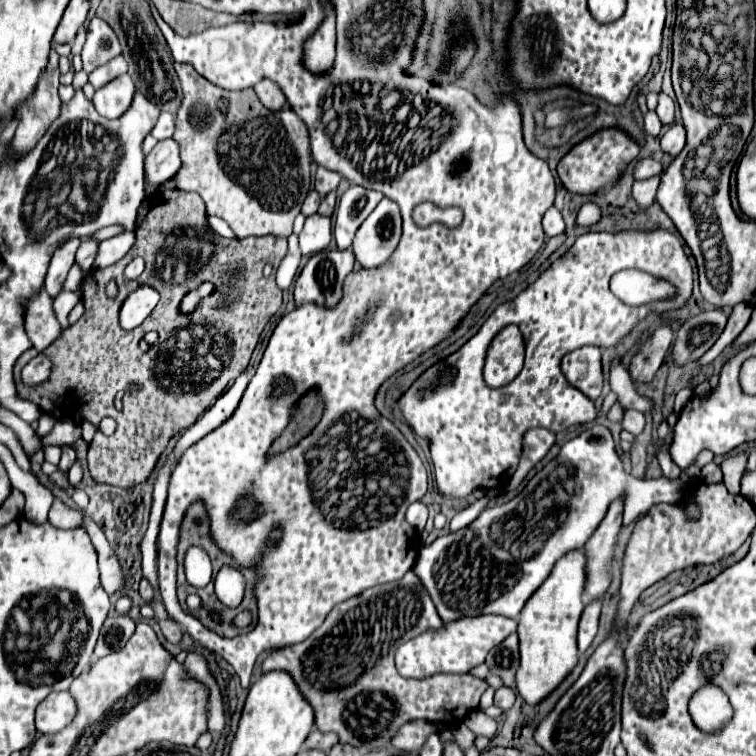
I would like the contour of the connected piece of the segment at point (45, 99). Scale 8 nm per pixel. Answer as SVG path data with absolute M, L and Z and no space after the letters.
M52 48L48 70L40 78L40 88L36 88L36 94L24 104L24 110L20 110L20 124L16 128L16 134L12 138L12 150L10 156L16 160L22 154L32 152L32 148L38 144L38 140L46 134L48 126L60 116L60 96L58 96L58 82L60 70L58 70L58 54Z

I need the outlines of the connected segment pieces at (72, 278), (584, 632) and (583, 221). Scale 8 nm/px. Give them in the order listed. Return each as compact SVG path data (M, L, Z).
M74 264L74 266L70 268L70 274L68 274L66 282L64 282L64 290L76 290L80 278L82 278L82 268L80 268L78 264Z
M600 598L600 602L590 602L584 608L584 612L582 612L580 628L578 628L578 648L580 648L580 654L584 654L588 650L588 646L592 644L592 640L596 636L598 616L600 616L600 604L602 604L602 598Z
M586 202L578 210L576 226L580 226L580 228L592 228L598 220L600 220L600 208L594 202Z

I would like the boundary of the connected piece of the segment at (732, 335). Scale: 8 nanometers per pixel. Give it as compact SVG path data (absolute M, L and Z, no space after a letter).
M744 304L734 306L734 310L732 310L732 314L730 314L730 318L728 318L728 324L726 324L722 336L720 336L720 338L716 340L716 344L700 358L700 364L702 364L702 366L710 364L726 346L730 346L730 344L736 340L736 336L746 328L752 310L754 310L752 306L744 306Z

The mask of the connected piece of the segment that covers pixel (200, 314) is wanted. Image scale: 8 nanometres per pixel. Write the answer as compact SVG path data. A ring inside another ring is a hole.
M166 190L146 198L138 210L136 244L132 250L114 266L94 270L84 280L84 316L42 352L52 362L50 378L38 386L24 384L20 372L40 352L30 348L18 358L14 378L20 396L36 402L42 412L58 420L78 422L84 418L98 426L102 418L114 418L118 428L112 436L104 436L96 430L88 446L88 470L96 482L122 488L144 482L170 438L182 428L192 426L196 418L214 404L222 390L246 370L260 332L282 306L282 290L276 286L274 276L262 276L262 268L280 262L286 248L286 238L272 234L262 238L248 236L244 240L212 236L210 254L210 226L206 224L204 202L196 192ZM134 256L146 260L146 270L138 280L128 282L122 272ZM180 264L186 264L186 272L180 270ZM166 270L178 274L178 284L172 282L170 290L166 288ZM110 280L114 280L120 290L116 300L108 300L104 294L104 286ZM206 280L214 282L216 292L210 298L202 298L194 312L184 314L178 308L182 298ZM144 284L162 292L162 298L156 310L152 310L138 328L126 332L118 322L120 306L130 292ZM148 330L160 334L158 344L148 352L140 352L138 342ZM132 386L136 386L136 390L132 390ZM118 392L124 392L120 412L114 406ZM72 406L74 412L80 414L74 414Z

